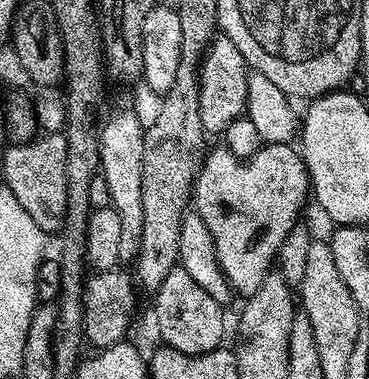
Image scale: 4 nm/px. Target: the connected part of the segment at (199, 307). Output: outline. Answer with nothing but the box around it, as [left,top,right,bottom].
[153,266,225,356]

